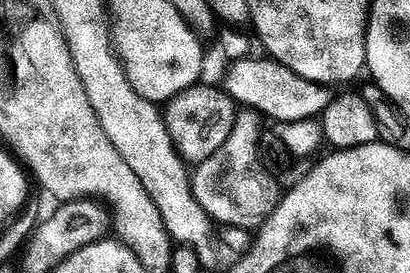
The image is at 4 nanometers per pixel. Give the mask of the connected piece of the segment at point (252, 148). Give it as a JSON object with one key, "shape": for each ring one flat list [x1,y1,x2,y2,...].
{"shape":[[255,112,237,113,230,136,222,140,222,148,206,160,195,163,191,171,192,191,213,223,237,226,237,231,252,232,274,212,282,197,282,186,260,162,258,140,262,129,261,115]]}

